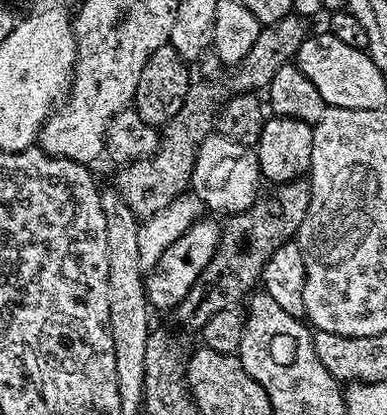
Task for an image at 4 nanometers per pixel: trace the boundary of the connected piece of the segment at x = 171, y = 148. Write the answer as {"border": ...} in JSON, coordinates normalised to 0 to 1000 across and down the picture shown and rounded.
{"border":[[[496,198],[483,212],[468,263],[457,263],[447,284],[421,299],[403,364],[377,383],[357,383],[349,393],[310,400],[300,410],[307,414],[297,422],[295,458],[307,463],[323,494],[333,494],[333,504],[344,504],[362,530],[426,504],[437,484],[491,453],[514,354],[556,316],[556,280],[563,277],[579,236],[579,222],[566,222],[561,202]]]}

